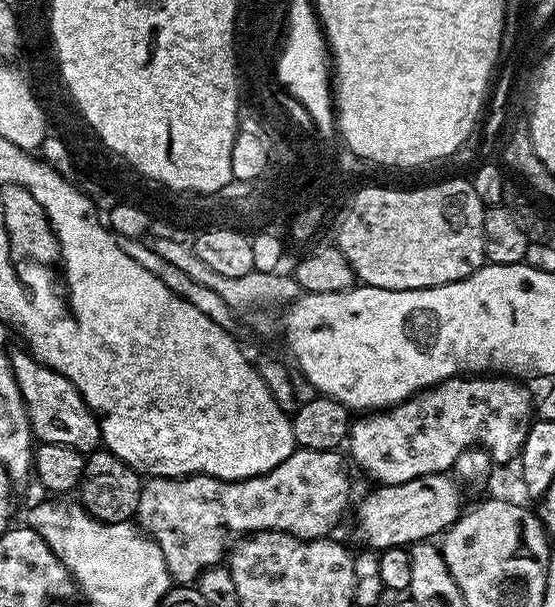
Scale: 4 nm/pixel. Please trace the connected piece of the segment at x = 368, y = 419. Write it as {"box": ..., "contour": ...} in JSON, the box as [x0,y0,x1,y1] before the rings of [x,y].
{"box":[347,374,534,485],"contour":[[[492,374],[452,376],[392,408],[376,410],[353,419],[348,429],[347,455],[350,460],[352,455],[353,462],[370,479],[376,480],[372,482],[377,485],[410,482],[410,478],[426,474],[451,473],[458,462],[458,454],[473,446],[485,448],[497,465],[508,464],[511,460],[513,463],[520,455],[534,419],[534,396],[532,398],[520,384],[523,383],[512,378],[497,378]]]}

